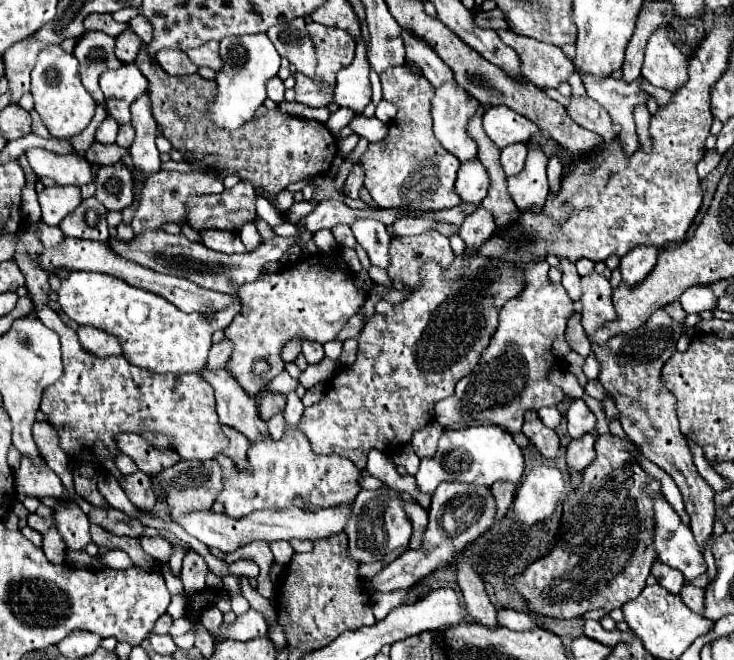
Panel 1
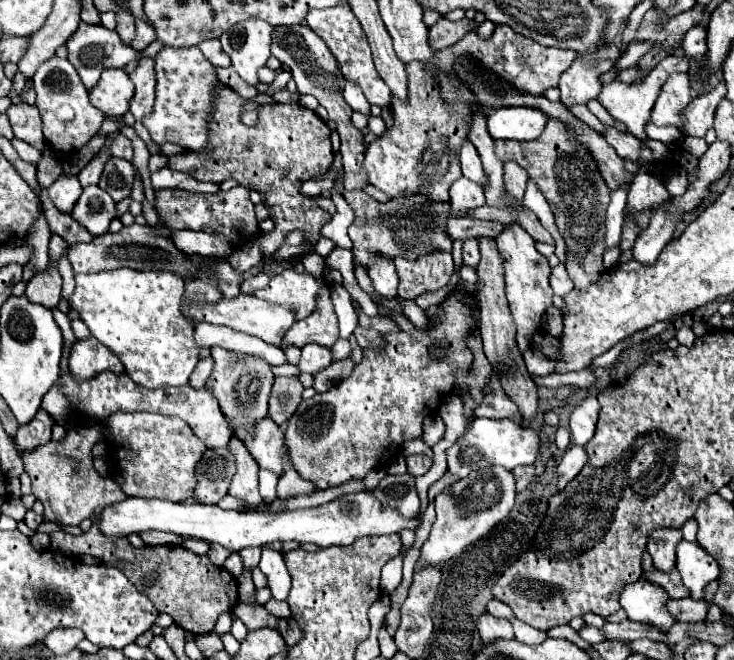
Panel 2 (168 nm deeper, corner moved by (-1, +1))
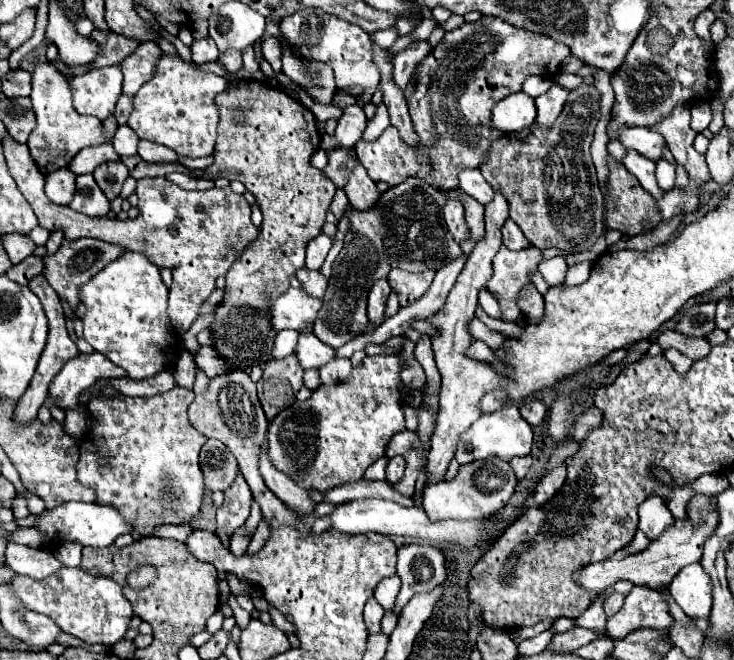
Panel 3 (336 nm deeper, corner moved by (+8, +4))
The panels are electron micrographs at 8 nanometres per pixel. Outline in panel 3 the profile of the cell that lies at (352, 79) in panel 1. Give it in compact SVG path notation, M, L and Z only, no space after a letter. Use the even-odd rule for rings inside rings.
M353 104L353 106L347 106L343 110L343 116L339 118L339 124L337 124L337 130L333 134L333 138L323 138L319 148L323 150L331 150L331 148L353 148L359 140L361 140L361 134L367 126L367 118L365 118L365 112L361 106Z

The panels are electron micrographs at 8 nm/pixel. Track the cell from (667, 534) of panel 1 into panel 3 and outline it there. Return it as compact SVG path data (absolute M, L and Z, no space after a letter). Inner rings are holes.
M699 562L681 568L669 584L673 600L693 620L705 620L705 616L709 618L709 610L713 604L711 588L711 580Z

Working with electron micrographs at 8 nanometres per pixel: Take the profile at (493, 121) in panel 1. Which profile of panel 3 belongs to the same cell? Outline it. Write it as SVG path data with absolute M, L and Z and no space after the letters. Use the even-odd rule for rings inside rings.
M525 92L503 98L493 110L493 128L501 132L519 132L535 122L535 100Z

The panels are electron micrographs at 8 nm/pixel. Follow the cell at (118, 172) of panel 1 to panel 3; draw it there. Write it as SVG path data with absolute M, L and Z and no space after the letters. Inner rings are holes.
M117 160L117 162L109 162L109 164L97 166L93 176L95 176L99 188L103 190L103 194L109 200L113 200L113 198L117 198L121 194L121 188L123 188L123 182L129 176L129 170L127 170L127 166L121 160Z

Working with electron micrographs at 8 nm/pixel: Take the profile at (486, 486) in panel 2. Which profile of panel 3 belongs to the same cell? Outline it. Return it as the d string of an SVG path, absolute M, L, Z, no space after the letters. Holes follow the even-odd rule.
M495 456L487 460L475 460L471 464L461 466L453 480L443 480L439 484L427 486L423 496L423 510L427 512L431 520L483 518L483 516L499 512L513 496L515 486L517 486L517 478L509 462L499 460Z

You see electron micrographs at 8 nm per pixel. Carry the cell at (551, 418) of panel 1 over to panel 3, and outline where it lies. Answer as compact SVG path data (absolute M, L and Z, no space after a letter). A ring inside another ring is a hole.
M533 400L533 402L527 402L527 404L519 406L519 412L531 426L537 426L537 424L541 424L545 420L547 408L545 408L545 404L541 400Z

